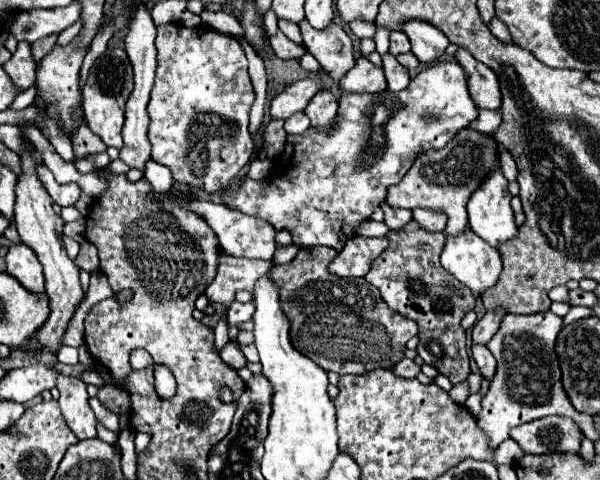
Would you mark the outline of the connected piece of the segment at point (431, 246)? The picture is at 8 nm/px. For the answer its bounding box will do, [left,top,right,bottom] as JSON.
[365,220,475,384]

